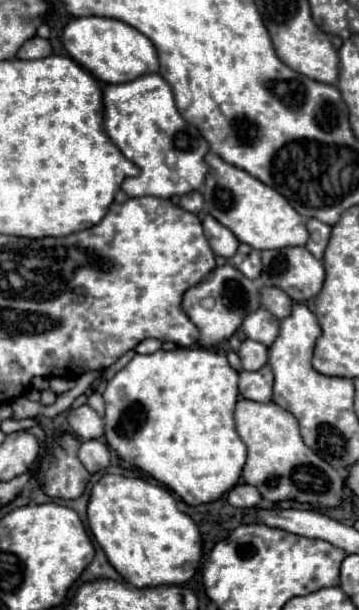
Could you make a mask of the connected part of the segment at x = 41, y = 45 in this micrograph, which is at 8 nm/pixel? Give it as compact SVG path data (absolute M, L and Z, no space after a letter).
M39 36L27 40L21 50L17 52L17 58L21 60L37 60L37 58L47 58L51 54L51 44Z

